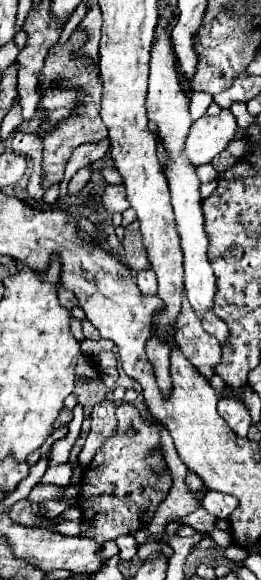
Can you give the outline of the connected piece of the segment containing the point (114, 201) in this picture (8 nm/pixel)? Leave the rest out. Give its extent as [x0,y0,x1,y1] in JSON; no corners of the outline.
[102,184,130,214]

